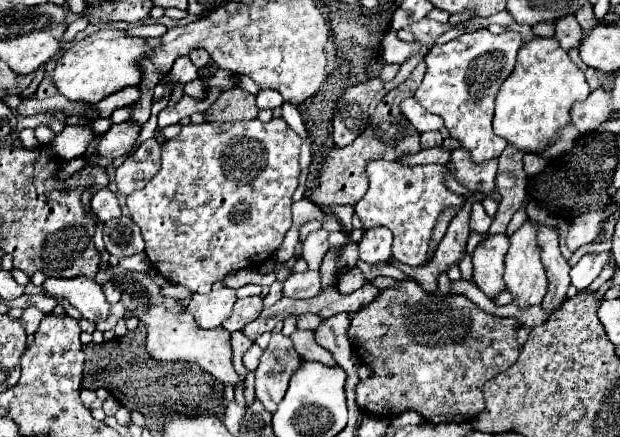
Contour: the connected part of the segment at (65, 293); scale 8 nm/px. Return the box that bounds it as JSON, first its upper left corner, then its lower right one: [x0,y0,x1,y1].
[43,278,109,322]

